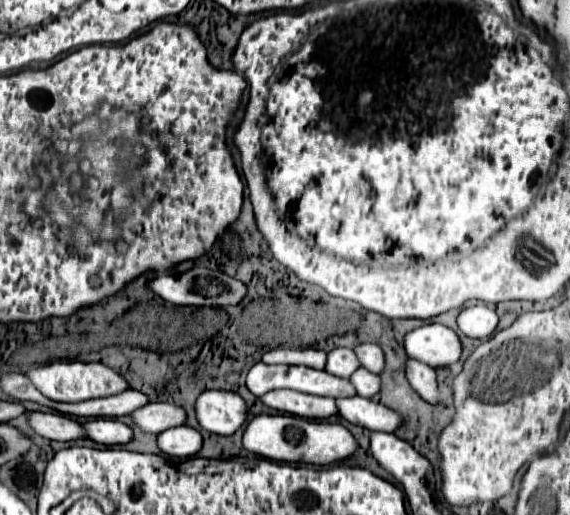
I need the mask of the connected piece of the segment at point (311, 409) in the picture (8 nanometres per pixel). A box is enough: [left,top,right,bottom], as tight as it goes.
[260,390,336,418]

